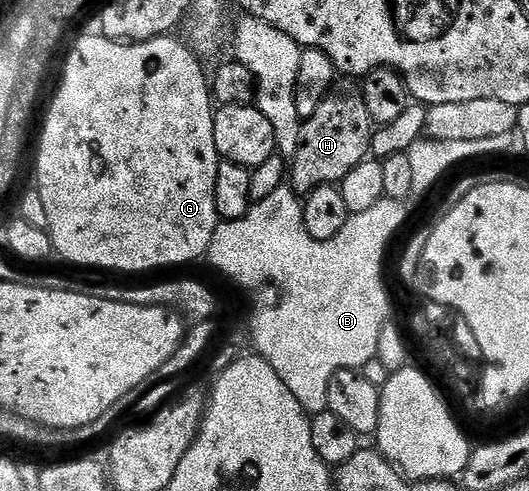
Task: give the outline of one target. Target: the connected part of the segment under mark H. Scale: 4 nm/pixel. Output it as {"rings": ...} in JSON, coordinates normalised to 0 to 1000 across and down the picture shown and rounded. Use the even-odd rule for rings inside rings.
{"rings":[[[669,167],[650,169],[656,169],[650,177],[635,175],[618,191],[592,238],[573,244],[565,293],[546,332],[546,379],[567,401],[578,401],[601,381],[647,373],[648,363],[701,314],[701,273],[713,255],[698,238],[684,183],[664,171]]]}

